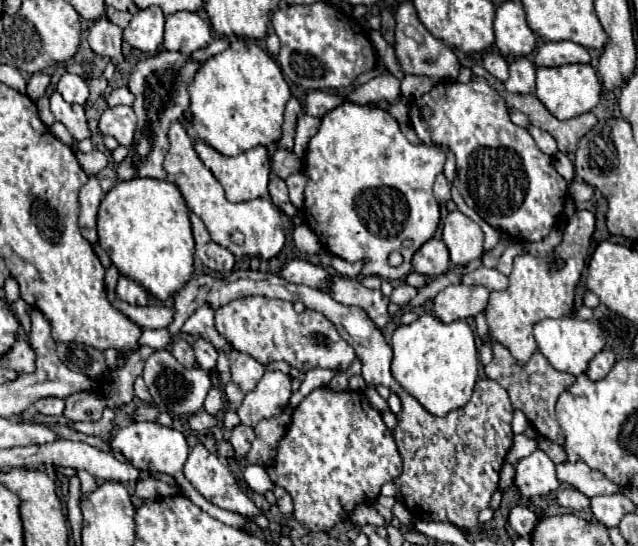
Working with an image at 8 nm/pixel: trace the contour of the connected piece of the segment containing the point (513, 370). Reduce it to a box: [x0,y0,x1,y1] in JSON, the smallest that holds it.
[484,344,576,444]

